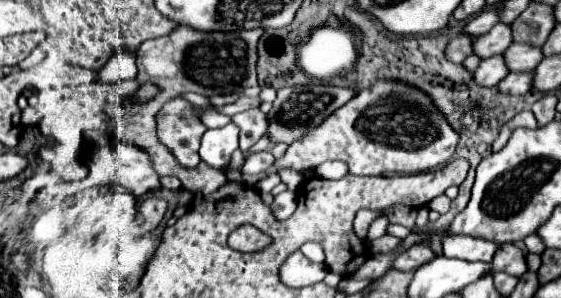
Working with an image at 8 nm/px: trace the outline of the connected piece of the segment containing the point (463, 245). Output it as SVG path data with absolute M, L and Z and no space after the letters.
M445 235L442 238L442 244L443 256L467 260L467 262L491 262L497 250L495 242L469 238L469 236Z

